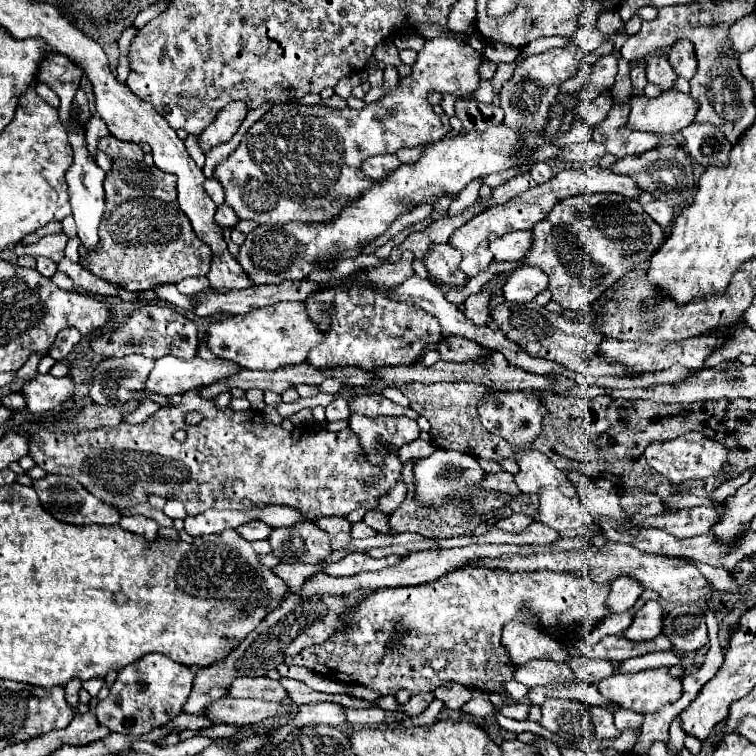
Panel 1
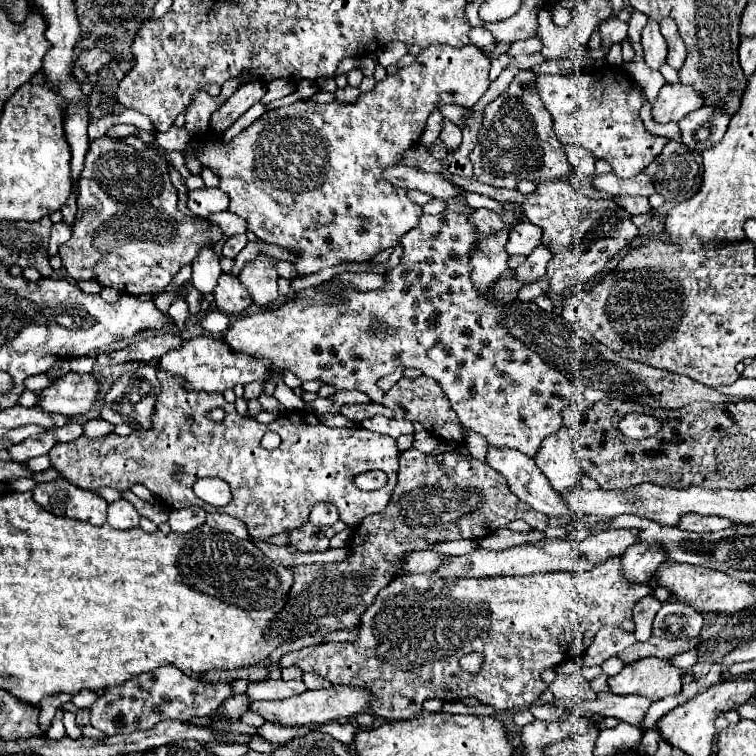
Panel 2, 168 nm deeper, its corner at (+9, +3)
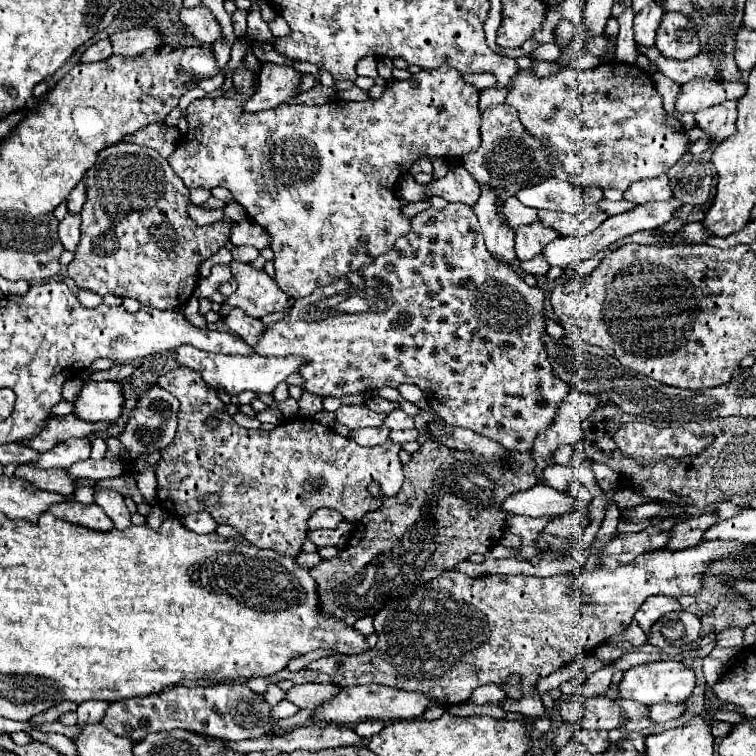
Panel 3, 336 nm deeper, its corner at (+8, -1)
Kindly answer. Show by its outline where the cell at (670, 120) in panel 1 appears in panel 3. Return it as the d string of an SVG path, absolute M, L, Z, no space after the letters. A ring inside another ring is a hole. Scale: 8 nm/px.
M696 78L694 82L680 86L680 92L676 96L676 112L698 112L726 100L738 100L744 92L746 86L742 82L714 82L706 78Z

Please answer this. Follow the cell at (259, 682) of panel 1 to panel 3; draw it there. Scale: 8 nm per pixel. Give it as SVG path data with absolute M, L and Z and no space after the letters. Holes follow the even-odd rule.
M302 684L302 686L292 686L286 692L286 700L296 704L298 708L314 708L318 706L318 702L326 702L328 698L332 698L336 692L340 690L340 686L324 686L324 684Z

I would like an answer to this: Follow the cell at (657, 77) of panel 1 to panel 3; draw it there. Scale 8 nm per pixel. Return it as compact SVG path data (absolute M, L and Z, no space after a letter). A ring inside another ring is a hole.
M650 2L646 8L642 8L636 18L634 18L634 34L636 34L636 42L640 46L652 48L656 44L656 30L660 26L662 20L662 6L654 6L654 2Z

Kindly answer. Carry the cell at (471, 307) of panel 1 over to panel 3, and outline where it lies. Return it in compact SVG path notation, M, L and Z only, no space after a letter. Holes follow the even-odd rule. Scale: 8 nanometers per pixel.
M482 186L478 202L472 206L478 216L486 248L500 262L514 262L514 230L508 228L498 214L498 198L490 186Z

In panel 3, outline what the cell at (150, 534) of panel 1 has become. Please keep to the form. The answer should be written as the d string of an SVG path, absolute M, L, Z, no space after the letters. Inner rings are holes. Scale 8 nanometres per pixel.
M96 490L96 504L104 508L104 512L112 518L114 522L114 528L118 530L124 530L132 524L132 518L130 518L130 512L124 504L124 496L120 492L114 492L114 490Z

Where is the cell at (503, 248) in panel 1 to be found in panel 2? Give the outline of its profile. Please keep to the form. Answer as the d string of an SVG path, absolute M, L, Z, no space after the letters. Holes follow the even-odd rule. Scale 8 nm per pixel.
M521 220L509 234L509 242L507 242L507 252L509 256L513 254L521 254L521 256L529 256L533 252L533 248L537 248L541 244L541 228L531 224L529 220Z

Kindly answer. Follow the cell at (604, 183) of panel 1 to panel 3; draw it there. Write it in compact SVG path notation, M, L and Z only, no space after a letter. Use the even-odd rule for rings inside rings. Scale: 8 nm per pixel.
M662 174L660 178L634 182L624 192L624 198L634 202L634 204L646 204L646 202L654 202L654 200L670 200L672 198L672 190L668 186L666 174Z

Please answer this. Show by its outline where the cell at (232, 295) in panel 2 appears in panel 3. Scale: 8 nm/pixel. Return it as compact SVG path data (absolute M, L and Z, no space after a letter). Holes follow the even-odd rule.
M232 308L228 314L226 314L226 326L230 330L234 330L240 338L244 338L246 344L254 346L256 344L256 338L262 334L264 330L264 324L258 320L258 318L252 318L248 316L244 310L240 308Z

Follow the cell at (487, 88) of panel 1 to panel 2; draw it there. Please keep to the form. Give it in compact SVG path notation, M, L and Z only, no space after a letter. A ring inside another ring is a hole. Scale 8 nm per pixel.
M505 52L505 54L501 54L501 56L497 56L497 58L493 58L493 60L491 60L493 64L491 64L491 74L489 74L489 78L491 78L491 80L495 80L495 78L497 78L497 74L499 74L507 64L509 64L509 60L511 60L511 56L509 56L507 52Z

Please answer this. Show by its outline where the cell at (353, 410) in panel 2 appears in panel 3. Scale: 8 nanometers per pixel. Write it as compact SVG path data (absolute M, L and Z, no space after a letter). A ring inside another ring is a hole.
M340 406L336 410L336 420L348 430L360 430L366 426L382 426L386 414L368 410L366 406Z

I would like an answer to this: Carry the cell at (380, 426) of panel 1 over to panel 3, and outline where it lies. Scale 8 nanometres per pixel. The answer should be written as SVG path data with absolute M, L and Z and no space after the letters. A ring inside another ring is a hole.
M412 428L412 430L390 430L390 440L396 444L404 444L404 442L416 440L416 438L418 438L416 428Z

